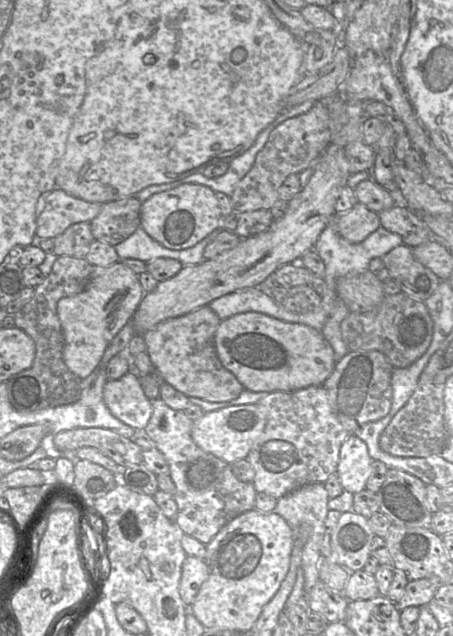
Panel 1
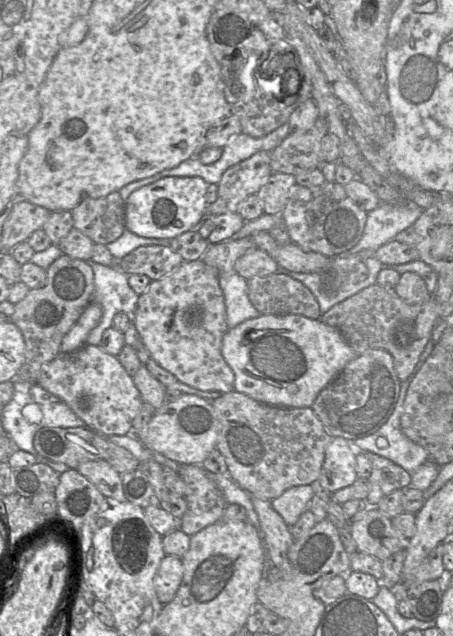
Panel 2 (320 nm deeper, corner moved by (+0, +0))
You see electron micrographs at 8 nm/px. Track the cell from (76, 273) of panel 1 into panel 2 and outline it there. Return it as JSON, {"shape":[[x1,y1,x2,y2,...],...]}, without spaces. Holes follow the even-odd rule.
{"shape":[[62,254,46,270,46,285,30,289,28,295,15,304,10,321,22,332,26,345,25,361,15,380,36,383,42,366,61,352,64,336,93,301,94,272,88,262]]}

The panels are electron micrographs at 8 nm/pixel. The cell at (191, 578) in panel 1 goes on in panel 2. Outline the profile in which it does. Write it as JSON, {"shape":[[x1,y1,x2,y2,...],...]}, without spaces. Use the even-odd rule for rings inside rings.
{"shape":[[165,555,154,577,154,588,159,601,165,605,173,600,183,578,182,559]]}

